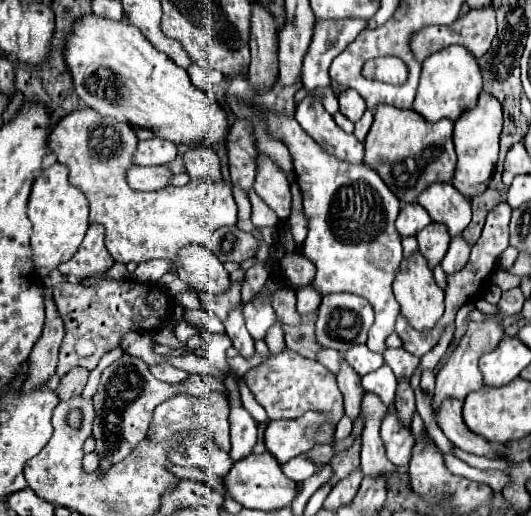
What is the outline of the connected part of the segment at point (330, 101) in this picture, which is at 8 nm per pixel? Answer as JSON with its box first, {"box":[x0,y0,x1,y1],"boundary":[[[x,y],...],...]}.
{"box":[321,88,339,114],"boundary":[[[325,88],[325,90],[321,92],[321,96],[323,96],[323,106],[325,106],[325,110],[327,110],[329,114],[335,114],[339,108],[337,108],[337,96],[333,94],[333,90],[331,90],[331,88]]]}

